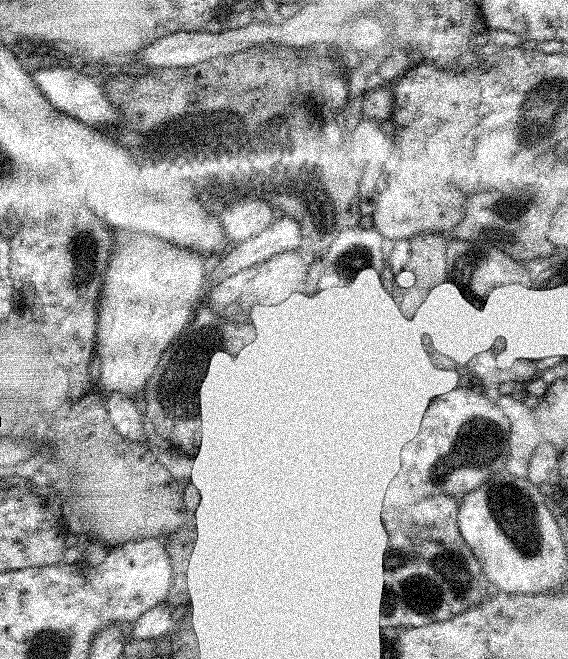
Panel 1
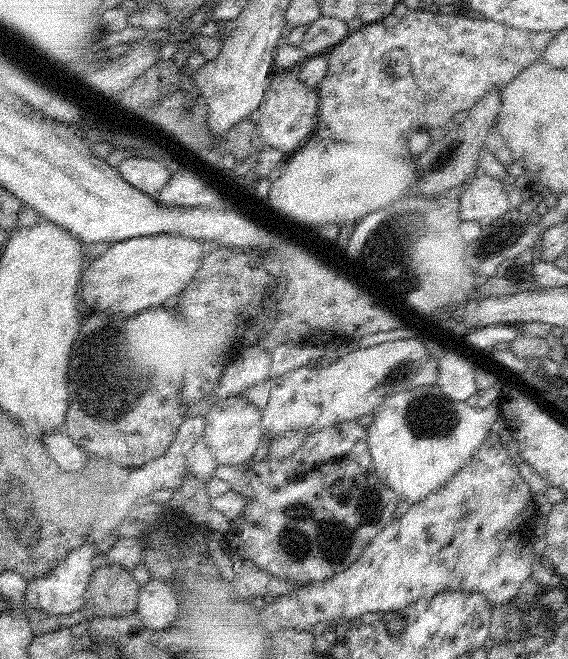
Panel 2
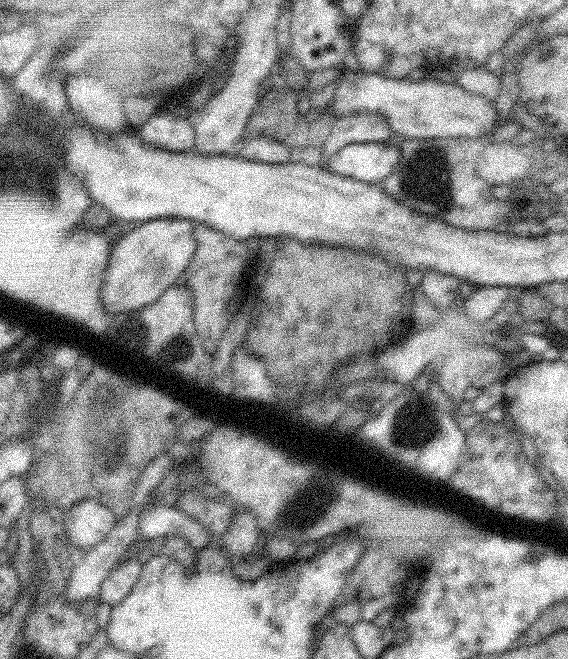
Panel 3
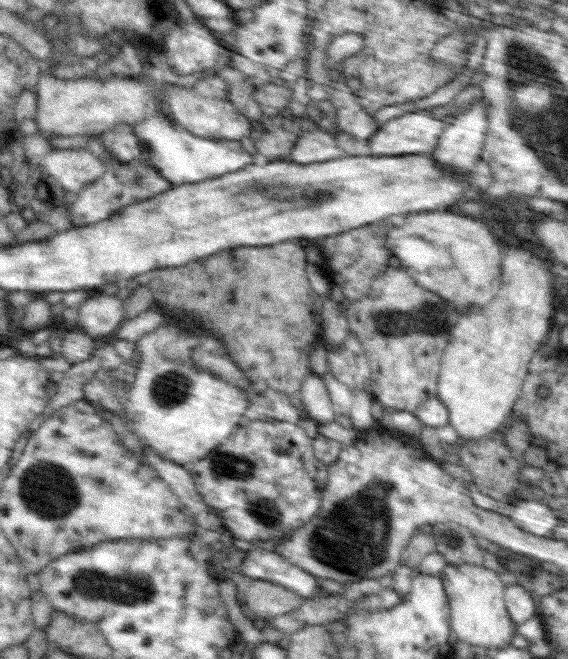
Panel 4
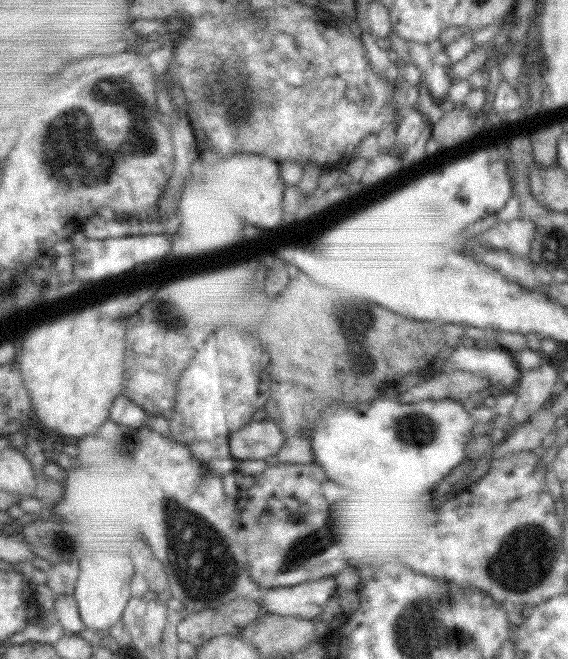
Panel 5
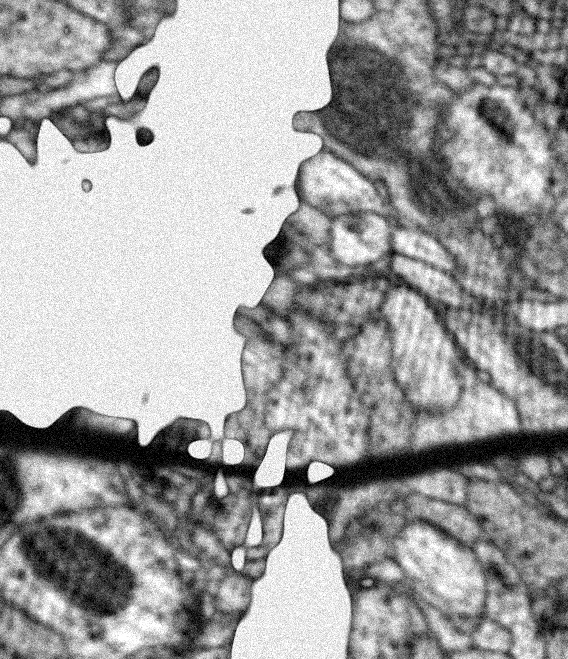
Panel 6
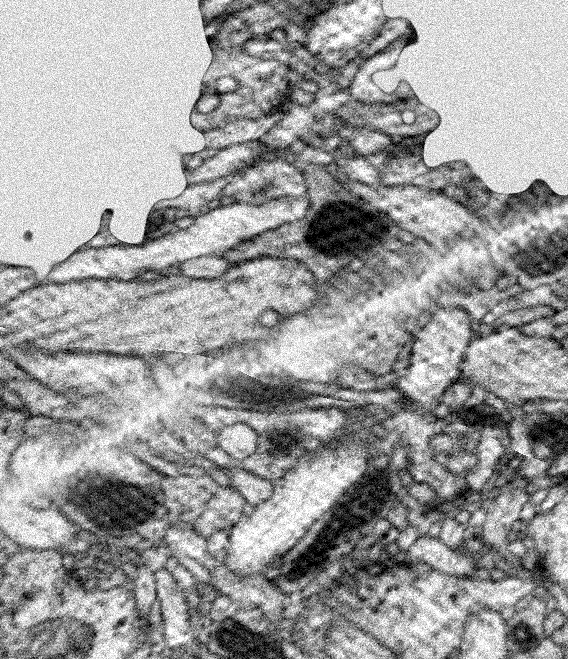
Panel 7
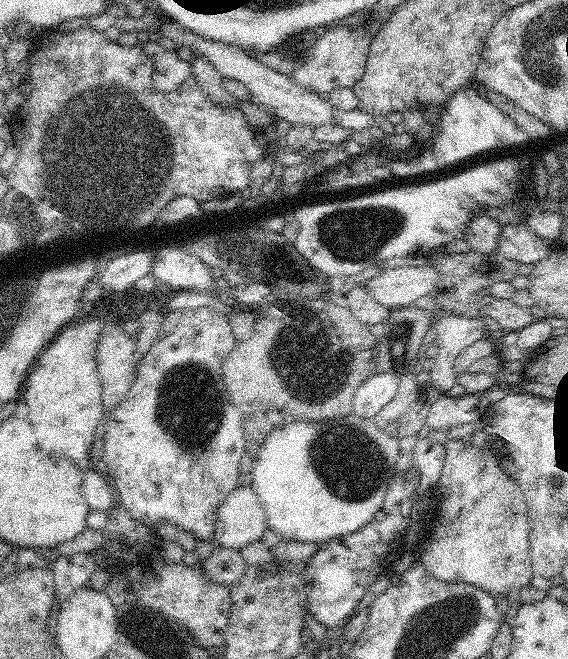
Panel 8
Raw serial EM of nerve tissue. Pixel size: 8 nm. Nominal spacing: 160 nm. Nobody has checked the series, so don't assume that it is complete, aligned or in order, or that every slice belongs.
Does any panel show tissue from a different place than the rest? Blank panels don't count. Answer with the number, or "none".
7

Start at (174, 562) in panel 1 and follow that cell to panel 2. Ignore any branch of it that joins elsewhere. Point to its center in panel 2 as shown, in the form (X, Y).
(113, 592)

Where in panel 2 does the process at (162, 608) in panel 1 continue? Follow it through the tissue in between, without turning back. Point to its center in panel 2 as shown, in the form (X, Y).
(48, 650)

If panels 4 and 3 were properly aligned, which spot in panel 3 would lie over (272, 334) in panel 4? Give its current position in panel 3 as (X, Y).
(300, 367)

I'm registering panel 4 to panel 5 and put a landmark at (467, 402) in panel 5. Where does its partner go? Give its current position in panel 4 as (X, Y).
(137, 347)

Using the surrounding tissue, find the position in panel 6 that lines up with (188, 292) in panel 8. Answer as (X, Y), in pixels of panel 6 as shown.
(331, 283)

